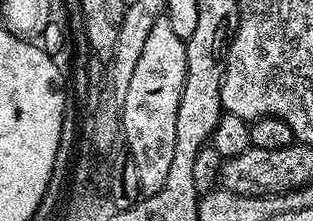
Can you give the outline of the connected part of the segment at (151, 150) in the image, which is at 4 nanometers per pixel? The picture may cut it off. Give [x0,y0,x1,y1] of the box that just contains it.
[121,16,187,197]

